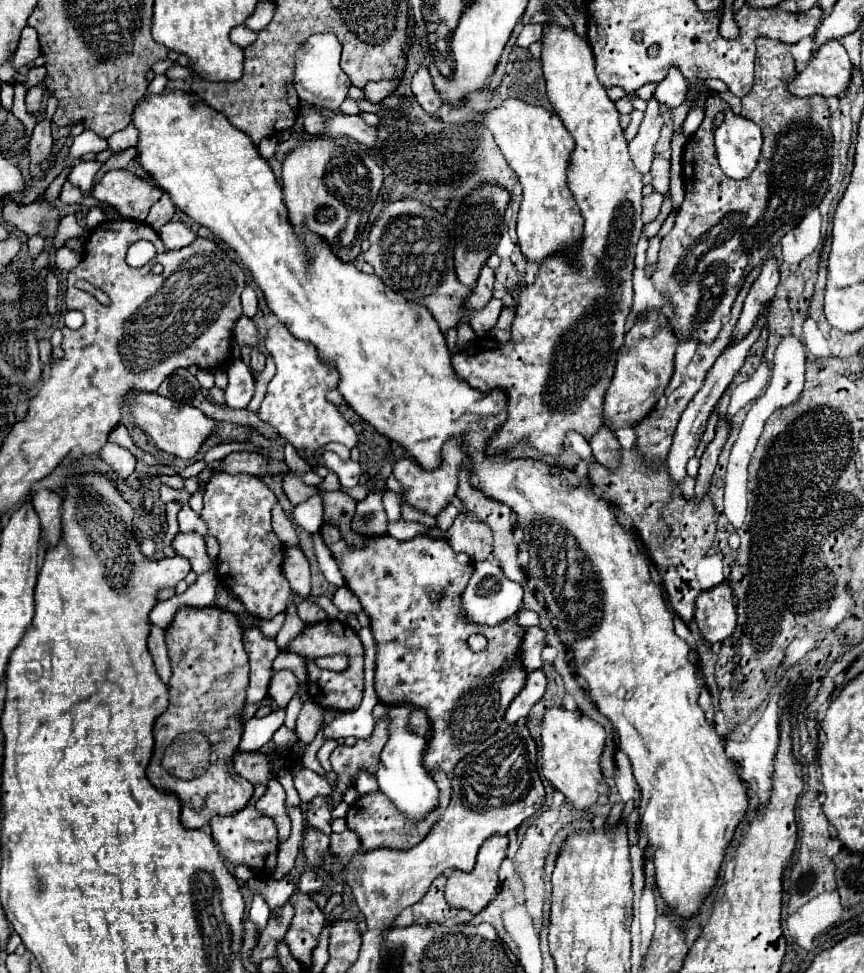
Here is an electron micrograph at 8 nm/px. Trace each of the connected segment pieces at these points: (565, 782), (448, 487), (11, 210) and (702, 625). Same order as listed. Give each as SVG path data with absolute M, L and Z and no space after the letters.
M548 708L544 714L540 736L542 774L554 788L558 788L566 796L566 800L570 800L580 810L596 804L598 796L610 794L600 772L600 754L604 750L604 740L604 728L580 710L570 712L566 708Z
M450 440L446 446L444 446L444 450L442 450L442 464L440 464L440 468L436 468L436 470L432 470L432 472L428 472L428 470L422 470L418 464L414 464L412 460L408 460L408 458L404 458L404 460L400 460L400 462L396 462L394 464L394 476L398 478L398 482L404 486L404 498L406 498L406 502L408 504L412 504L412 506L416 506L416 508L420 508L420 510L424 510L424 512L428 512L428 514L432 514L432 516L436 516L444 506L448 506L448 498L452 498L454 494L456 494L456 486L458 486L458 482L456 482L456 474L458 474L458 470L462 468L462 464L464 464L464 460L466 460L468 456L464 454L464 450L460 448L460 440L456 442L456 440Z
M12 200L4 202L4 222L20 228L28 236L40 234L42 238L54 238L62 216L64 214L60 212L60 208L50 206L44 200L36 200L28 206Z
M726 582L702 592L696 598L694 620L706 642L716 644L732 636L736 628L736 608L734 596Z

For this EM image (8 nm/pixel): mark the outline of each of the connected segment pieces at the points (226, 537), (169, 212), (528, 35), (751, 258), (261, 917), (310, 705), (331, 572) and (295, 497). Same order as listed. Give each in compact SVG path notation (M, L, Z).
M214 474L204 490L204 510L200 516L208 524L212 536L220 542L218 578L242 600L250 614L270 620L284 612L292 596L290 584L282 574L284 544L270 526L270 510L276 504L274 492L256 476L250 474Z
M162 194L162 198L152 206L152 210L148 212L148 218L146 218L146 224L152 226L154 230L160 230L160 226L164 226L166 222L172 220L176 208L172 204L172 200L168 198L168 194Z
M526 24L522 26L522 32L516 38L516 46L528 48L532 42L538 42L542 38L542 24Z
M756 38L756 80L748 96L742 98L742 116L752 120L762 128L762 154L756 170L744 180L728 178L714 156L714 118L718 112L730 110L730 106L720 98L712 96L706 102L706 116L694 136L688 138L682 156L682 178L686 198L678 208L674 228L662 238L656 272L652 274L654 286L668 294L674 304L674 318L670 324L680 334L680 338L696 338L698 342L714 342L722 318L730 314L734 298L738 296L748 272L762 264L770 254L770 248L794 228L796 224L810 214L810 204L816 208L824 194L828 192L828 176L832 168L832 132L830 132L830 112L822 96L798 98L788 92L788 84L796 78L794 58L790 54L790 44L782 44L770 38Z
M254 894L254 900L250 904L250 914L248 916L250 916L252 922L256 922L258 932L262 932L264 924L268 922L268 916L270 916L270 908L268 908L268 904L266 904L262 894Z
M306 700L304 702L304 706L300 710L300 716L296 720L296 730L294 730L300 742L310 744L316 738L318 730L322 728L322 722L324 722L324 714L322 712L324 710L314 700Z
M314 534L312 540L314 540L316 558L318 558L318 564L320 564L320 570L322 570L324 578L326 578L330 584L334 584L336 588L344 586L344 576L340 574L338 564L336 564L336 560L334 560L334 556L328 552L328 548L326 548L324 540L320 538L320 534Z
M284 474L282 488L284 488L288 500L290 500L294 506L300 504L300 502L304 502L304 500L308 500L312 494L318 492L316 486L308 486L308 484L304 484L300 478L294 478L294 474Z

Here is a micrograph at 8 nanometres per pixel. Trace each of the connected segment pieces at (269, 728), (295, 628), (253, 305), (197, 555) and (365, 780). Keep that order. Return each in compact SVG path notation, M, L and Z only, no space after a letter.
M276 708L272 714L264 716L264 718L246 720L242 726L242 738L240 738L238 750L242 750L242 752L260 750L264 744L268 744L272 740L274 732L284 724L284 718L286 718L286 710Z
M290 601L286 610L286 620L284 626L280 628L280 632L276 634L276 644L278 648L282 648L286 642L290 642L292 638L296 638L300 634L300 630L304 628L304 622L298 618L297 606L293 601Z
M246 286L246 290L242 292L242 309L243 314L246 316L254 316L256 314L256 310L258 310L258 300L256 300L256 292L250 288L250 286Z
M178 532L172 540L172 548L176 550L176 554L186 556L192 564L192 570L196 574L208 572L214 568L214 562L208 558L206 554L206 544L204 538L200 534L182 534Z
M362 770L362 772L356 776L354 786L356 786L358 794L368 794L368 792L378 790L378 786L376 786L376 776L374 776L370 770Z

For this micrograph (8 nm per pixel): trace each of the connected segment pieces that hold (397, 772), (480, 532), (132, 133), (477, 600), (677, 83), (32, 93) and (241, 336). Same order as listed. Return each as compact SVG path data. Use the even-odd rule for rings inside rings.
M388 706L390 736L380 754L380 764L378 764L378 772L376 772L380 790L410 820L424 818L438 804L438 788L434 784L432 776L426 772L424 760L422 760L424 750L426 750L426 738L414 734L410 728L410 714L414 710L416 710L414 706Z
M460 512L446 532L446 540L454 552L464 552L472 560L486 560L492 552L492 530L466 512Z
M130 124L130 126L126 126L124 130L120 130L120 132L116 132L116 134L112 134L112 136L108 138L108 150L110 150L112 154L118 154L120 150L124 152L126 148L136 146L136 142L138 142L138 130Z
M474 566L472 578L466 590L462 592L462 616L474 624L496 626L520 610L522 594L524 594L522 586L508 580L498 566Z
M672 68L668 72L668 76L656 86L654 90L654 98L664 104L664 106L670 106L670 110L678 108L684 98L686 98L686 92L688 92L688 82L682 78L680 70Z
M38 84L38 86L34 86L32 90L28 90L28 96L26 96L26 108L34 114L38 108L40 108L40 104L42 104L42 96L44 96L44 86L42 84Z
M246 316L236 320L236 326L234 326L232 334L234 334L234 340L238 344L250 344L250 346L256 344L256 328L254 328L252 320L246 318Z

